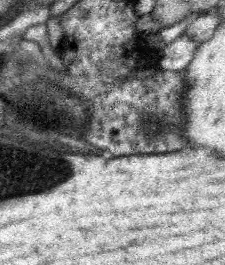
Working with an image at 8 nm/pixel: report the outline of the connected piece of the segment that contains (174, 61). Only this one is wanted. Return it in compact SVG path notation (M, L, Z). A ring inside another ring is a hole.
M182 34L160 49L156 66L160 70L174 70L174 72L183 70L185 66L188 66L195 50L195 42L190 40L190 36Z

